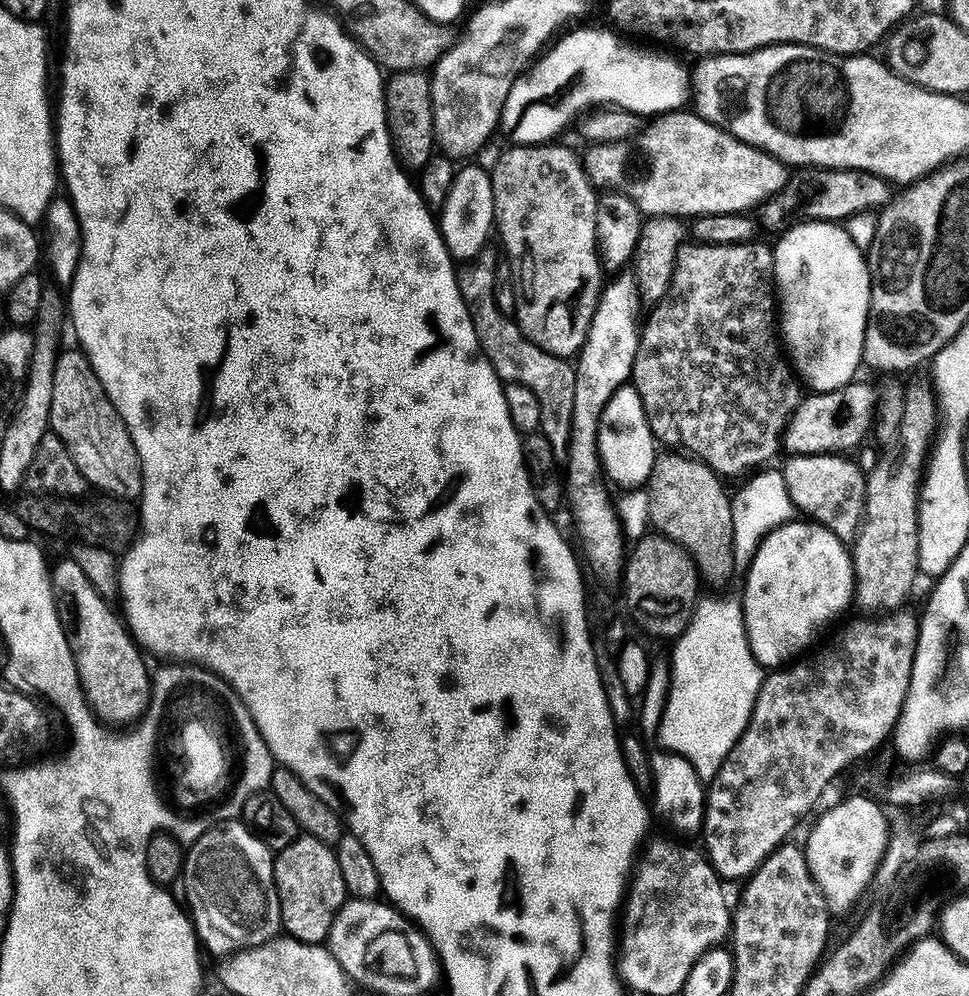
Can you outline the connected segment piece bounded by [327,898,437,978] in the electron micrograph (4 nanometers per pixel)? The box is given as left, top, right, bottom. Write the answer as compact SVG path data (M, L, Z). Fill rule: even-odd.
M352 898L345 903L344 909L337 914L336 921L328 935L327 943L330 945L332 955L335 956L340 967L344 969L345 977L350 978L354 972L360 972L360 970L352 970L352 967L357 966L358 961L364 956L367 949L380 936L386 936L388 932L390 934L402 934L400 928L410 930L408 938L402 938L402 940L406 942L406 946L410 946L410 950L414 946L414 958L419 962L435 961L437 959L436 951L432 943L428 941L427 935L421 929L413 926L403 912L397 912L391 903L383 903L375 904L372 900L355 900L355 898Z

